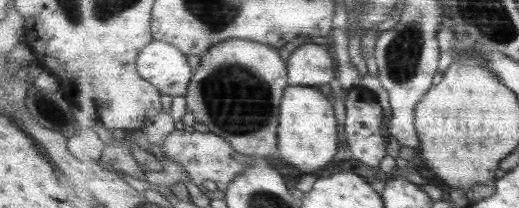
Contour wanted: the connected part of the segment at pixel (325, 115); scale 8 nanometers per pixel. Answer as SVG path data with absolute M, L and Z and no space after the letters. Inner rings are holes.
M291 86L282 104L278 157L285 157L305 173L325 169L339 153L339 125L333 103L318 87Z

